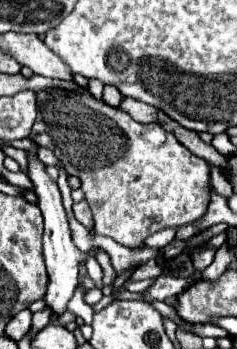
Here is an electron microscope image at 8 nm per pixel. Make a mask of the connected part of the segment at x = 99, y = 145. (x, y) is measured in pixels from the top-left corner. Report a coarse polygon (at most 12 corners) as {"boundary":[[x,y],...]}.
{"boundary":[[36,92],[94,232],[138,248],[196,222],[210,166],[160,124]]}

